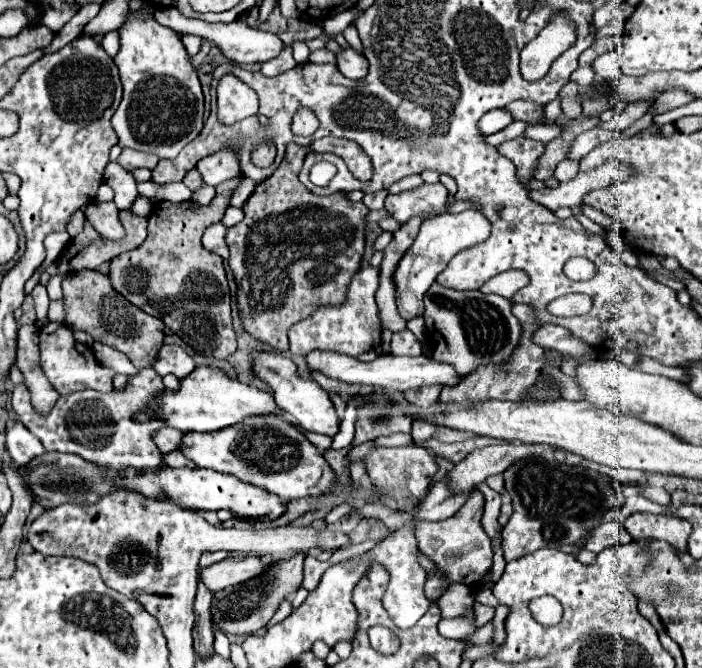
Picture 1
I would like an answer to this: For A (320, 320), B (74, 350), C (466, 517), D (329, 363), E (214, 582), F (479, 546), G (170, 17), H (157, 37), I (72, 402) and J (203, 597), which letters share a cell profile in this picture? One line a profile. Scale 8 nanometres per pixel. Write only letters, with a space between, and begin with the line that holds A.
A
B
C F
D
E
G
H
I
J

